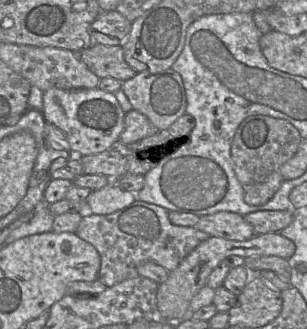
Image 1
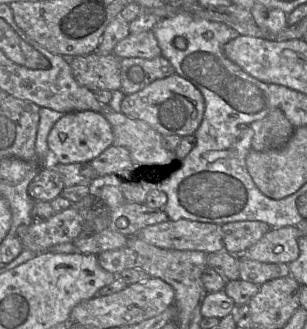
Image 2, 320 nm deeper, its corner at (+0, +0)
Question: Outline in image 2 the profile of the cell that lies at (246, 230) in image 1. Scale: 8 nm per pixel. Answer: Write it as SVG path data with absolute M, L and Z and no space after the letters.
M179 219L168 220L141 229L136 234L143 241L167 250L214 253L224 250L221 225Z

